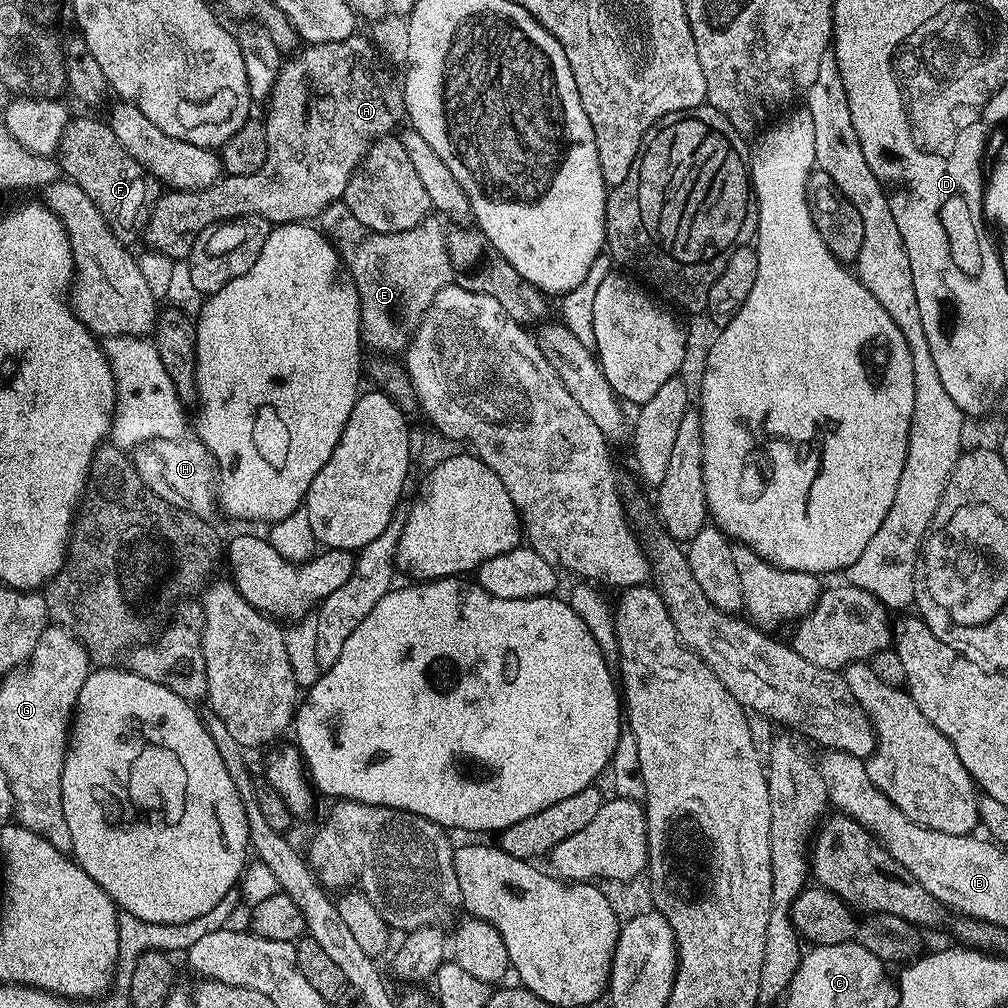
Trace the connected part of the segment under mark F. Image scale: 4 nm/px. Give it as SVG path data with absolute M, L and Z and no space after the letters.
M84 114L69 121L60 140L58 149L58 163L60 171L65 177L72 179L75 184L96 203L98 210L102 210L102 218L114 230L118 242L132 246L136 239L141 239L147 229L148 219L152 208L162 195L160 181L153 178L142 165L114 138L111 123L95 120L95 115Z

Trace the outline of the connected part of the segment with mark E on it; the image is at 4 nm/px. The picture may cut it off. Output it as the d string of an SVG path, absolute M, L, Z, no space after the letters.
M342 202L331 204L325 212L320 213L318 217L318 227L325 236L331 240L332 245L336 247L340 254L341 261L345 268L352 276L352 281L356 283L358 290L358 298L360 299L360 327L363 332L362 340L365 345L368 344L372 348L377 348L380 354L400 354L411 344L413 336L416 335L416 328L422 322L422 318L426 314L426 310L430 310L430 302L434 302L434 298L438 294L438 290L442 290L446 285L453 283L454 269L450 262L450 254L448 253L448 238L446 235L445 225L440 225L433 218L425 219L423 224L419 224L416 228L410 230L402 230L401 232L375 232L366 226L362 226L362 222L358 222L358 218L354 218L354 214L350 214L350 210Z

